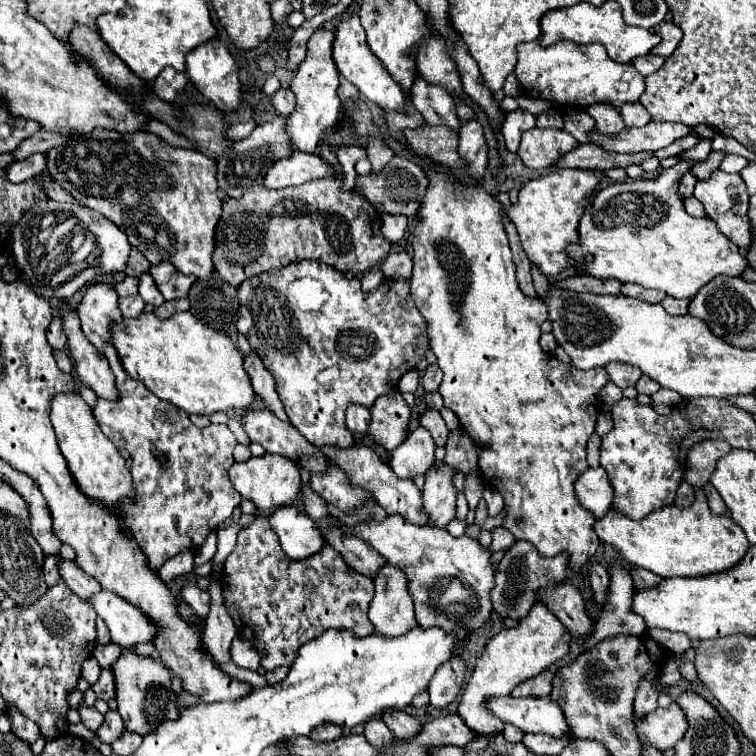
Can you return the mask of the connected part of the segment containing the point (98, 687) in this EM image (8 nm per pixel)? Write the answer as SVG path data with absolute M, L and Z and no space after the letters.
M102 669L100 679L92 685L92 691L104 701L114 699L114 695L116 695L116 691L114 691L114 675L112 675L110 669Z

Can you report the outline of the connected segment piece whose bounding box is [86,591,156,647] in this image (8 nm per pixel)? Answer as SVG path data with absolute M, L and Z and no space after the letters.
M98 591L86 599L88 605L104 619L112 633L112 643L120 647L132 647L134 643L148 643L154 639L156 627L136 607L126 603L112 591Z

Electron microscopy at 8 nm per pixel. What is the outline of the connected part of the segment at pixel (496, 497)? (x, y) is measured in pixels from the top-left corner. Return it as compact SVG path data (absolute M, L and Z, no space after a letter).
M488 489L484 497L486 497L486 505L488 505L488 515L490 517L498 517L500 511L502 511L502 507L504 507L502 495L498 491L494 491L494 489Z

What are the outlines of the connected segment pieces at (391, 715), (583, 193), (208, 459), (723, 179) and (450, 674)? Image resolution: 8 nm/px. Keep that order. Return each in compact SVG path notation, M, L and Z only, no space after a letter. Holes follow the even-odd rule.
M386 711L382 715L382 721L388 725L388 729L394 733L394 737L402 739L402 741L414 739L422 731L422 725L404 711Z
M562 169L548 173L544 177L538 177L530 183L526 183L520 189L518 205L512 205L506 215L516 225L522 247L532 263L540 267L540 271L548 277L564 271L570 267L570 259L566 257L566 245L578 241L578 221L590 201L590 197L596 193L596 187L600 185L604 177L604 171L582 171L582 169Z
M104 283L88 287L78 307L78 315L86 339L106 355L116 375L118 397L114 401L98 397L94 417L110 441L118 449L126 449L132 459L130 473L134 497L122 503L122 521L148 555L150 567L160 569L166 559L178 555L182 549L200 549L212 531L210 519L214 519L213 524L217 528L232 517L234 507L242 501L242 497L234 493L228 477L228 469L234 463L232 449L238 441L228 425L196 427L182 409L154 397L154 393L122 369L118 353L114 353L114 345L110 341L110 327L122 321L118 295L112 287ZM152 449L164 453L164 463L154 457Z
M712 171L708 181L698 181L694 187L694 197L706 207L708 217L716 223L716 227L730 237L738 247L750 247L750 221L748 221L748 191L746 183L742 181L740 175L724 173L724 171ZM738 195L738 203L732 201L732 197Z
M452 657L446 665L440 665L434 673L428 693L432 707L446 707L450 705L462 689L466 677L466 661L462 657Z

